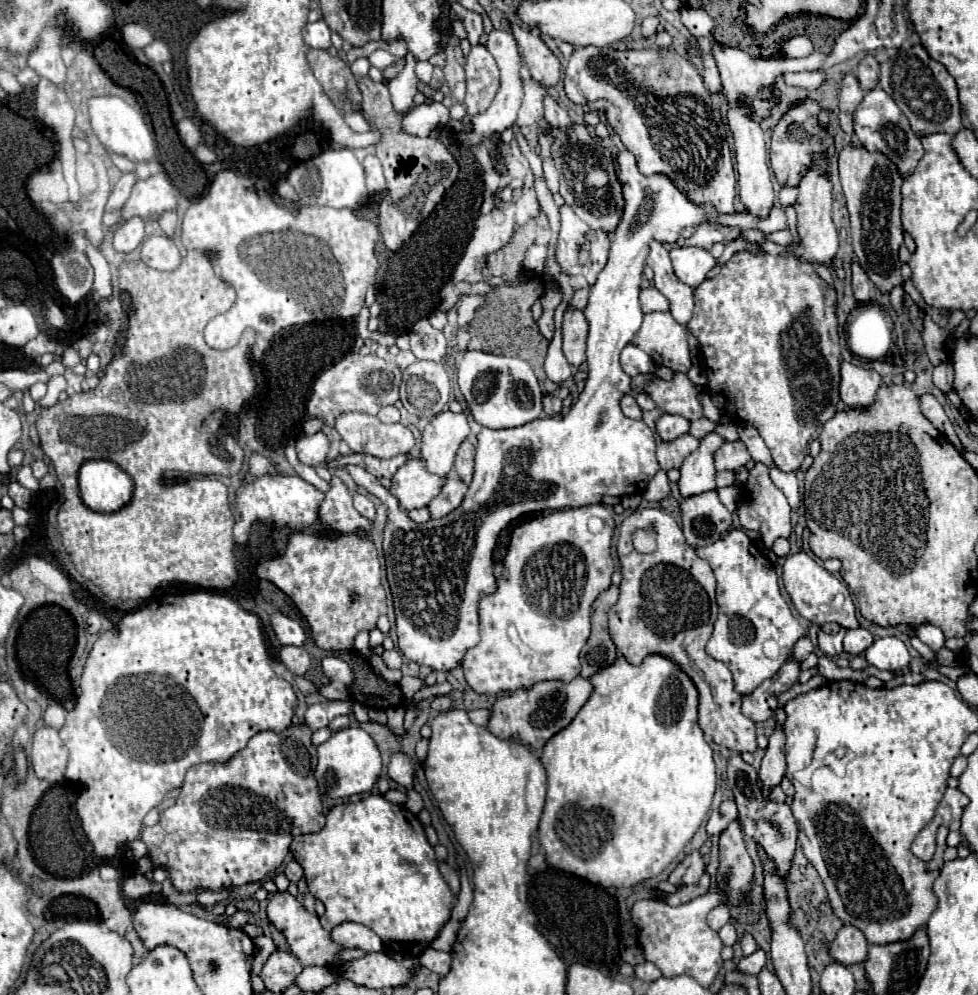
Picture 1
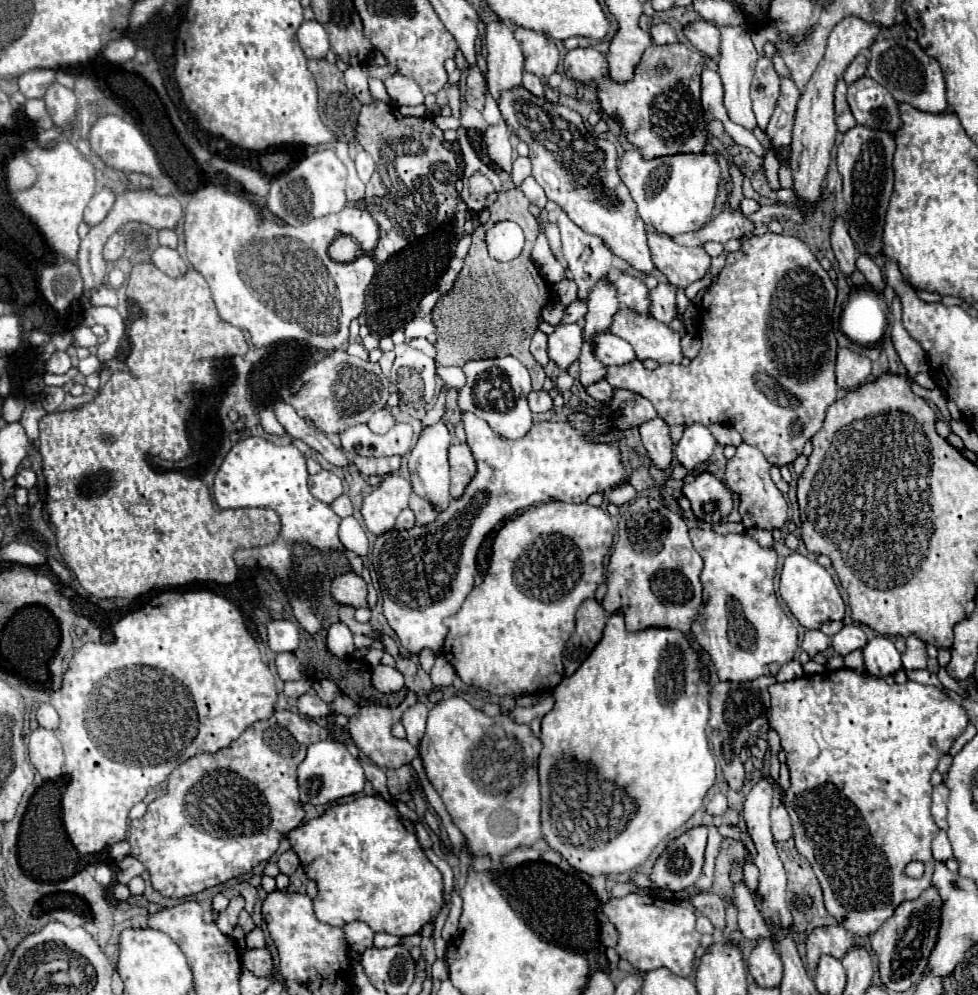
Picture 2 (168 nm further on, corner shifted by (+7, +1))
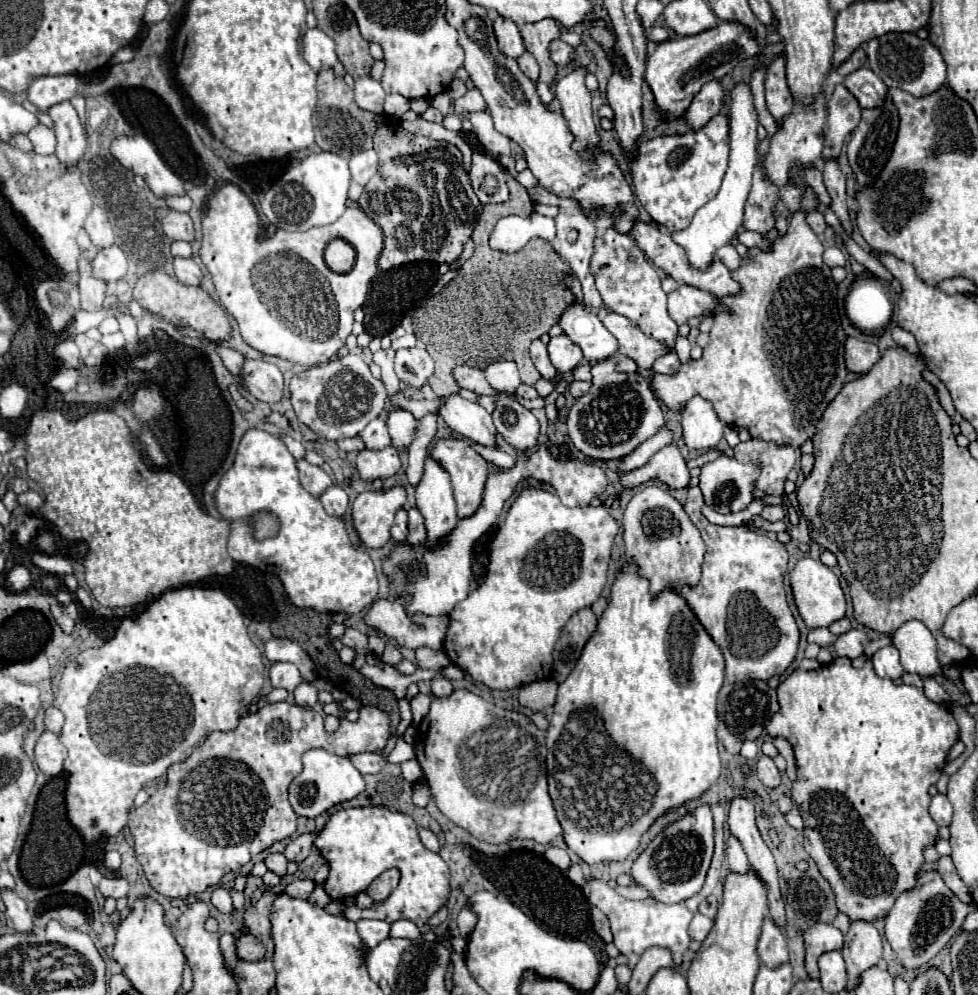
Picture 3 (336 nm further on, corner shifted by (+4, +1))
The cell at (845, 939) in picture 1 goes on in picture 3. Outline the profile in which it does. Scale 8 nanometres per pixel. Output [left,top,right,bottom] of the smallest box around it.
[805,923,843,979]

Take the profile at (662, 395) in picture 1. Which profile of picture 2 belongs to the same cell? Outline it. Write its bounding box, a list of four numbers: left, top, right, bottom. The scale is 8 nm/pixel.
[606,233,836,467]

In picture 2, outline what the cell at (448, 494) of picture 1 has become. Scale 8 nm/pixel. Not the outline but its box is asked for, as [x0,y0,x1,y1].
[410,493,436,525]

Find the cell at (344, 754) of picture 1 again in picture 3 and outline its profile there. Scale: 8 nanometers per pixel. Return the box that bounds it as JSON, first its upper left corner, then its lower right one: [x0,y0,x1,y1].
[289,749,365,819]

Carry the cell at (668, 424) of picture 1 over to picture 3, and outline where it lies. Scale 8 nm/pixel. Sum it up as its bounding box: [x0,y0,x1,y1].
[621,445,689,489]

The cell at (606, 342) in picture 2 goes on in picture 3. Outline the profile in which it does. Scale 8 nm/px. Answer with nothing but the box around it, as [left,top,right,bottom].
[559,303,619,363]

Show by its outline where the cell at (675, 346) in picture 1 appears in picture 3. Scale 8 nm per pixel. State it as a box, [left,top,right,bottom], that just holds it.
[603,313,673,369]

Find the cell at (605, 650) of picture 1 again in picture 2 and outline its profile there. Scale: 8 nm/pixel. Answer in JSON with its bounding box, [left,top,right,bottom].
[562,599,606,677]

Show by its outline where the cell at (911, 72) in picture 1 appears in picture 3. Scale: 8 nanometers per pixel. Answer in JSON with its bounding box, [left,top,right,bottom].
[867,33,947,97]

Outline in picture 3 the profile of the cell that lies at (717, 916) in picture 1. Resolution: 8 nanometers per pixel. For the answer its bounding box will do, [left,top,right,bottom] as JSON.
[689,913,713,941]

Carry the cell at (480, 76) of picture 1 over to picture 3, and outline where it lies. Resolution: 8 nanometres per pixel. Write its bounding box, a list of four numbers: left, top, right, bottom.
[455,87,485,113]

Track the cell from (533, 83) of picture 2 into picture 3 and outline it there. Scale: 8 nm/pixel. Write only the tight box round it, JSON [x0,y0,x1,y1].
[517,51,539,83]

